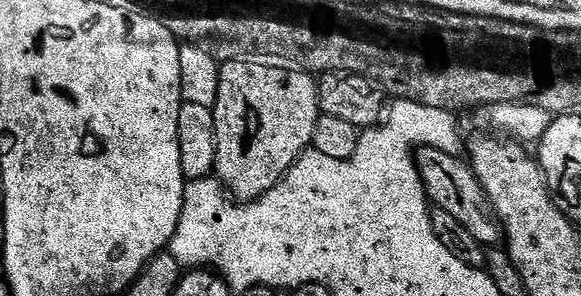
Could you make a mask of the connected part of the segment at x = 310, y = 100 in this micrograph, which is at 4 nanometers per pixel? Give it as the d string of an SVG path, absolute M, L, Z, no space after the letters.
M235 60L233 62L221 63L222 71L220 72L220 92L216 96L216 104L214 105L214 123L216 124L216 160L214 168L216 177L227 191L230 190L235 194L239 203L255 202L260 196L264 196L264 192L268 192L272 187L280 181L292 168L292 164L301 156L303 150L311 149L314 141L314 133L316 132L316 124L320 117L318 108L318 83L315 75L297 68L287 68L282 66L265 66L264 63L258 62L262 60L250 60L254 62L246 62L247 60Z

